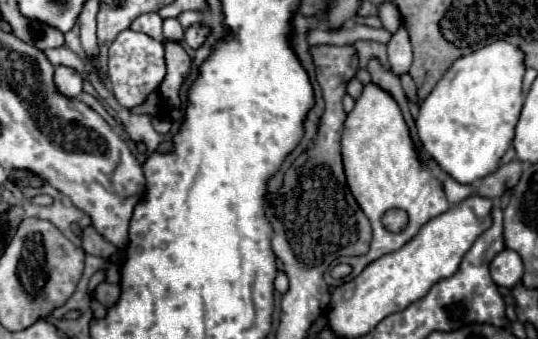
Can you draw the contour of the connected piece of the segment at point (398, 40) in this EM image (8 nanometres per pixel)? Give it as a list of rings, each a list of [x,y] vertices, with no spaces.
[[[400,26],[398,32],[388,42],[388,62],[390,70],[396,76],[402,76],[408,72],[412,64],[412,50],[410,50],[410,38],[406,38],[406,28]]]

